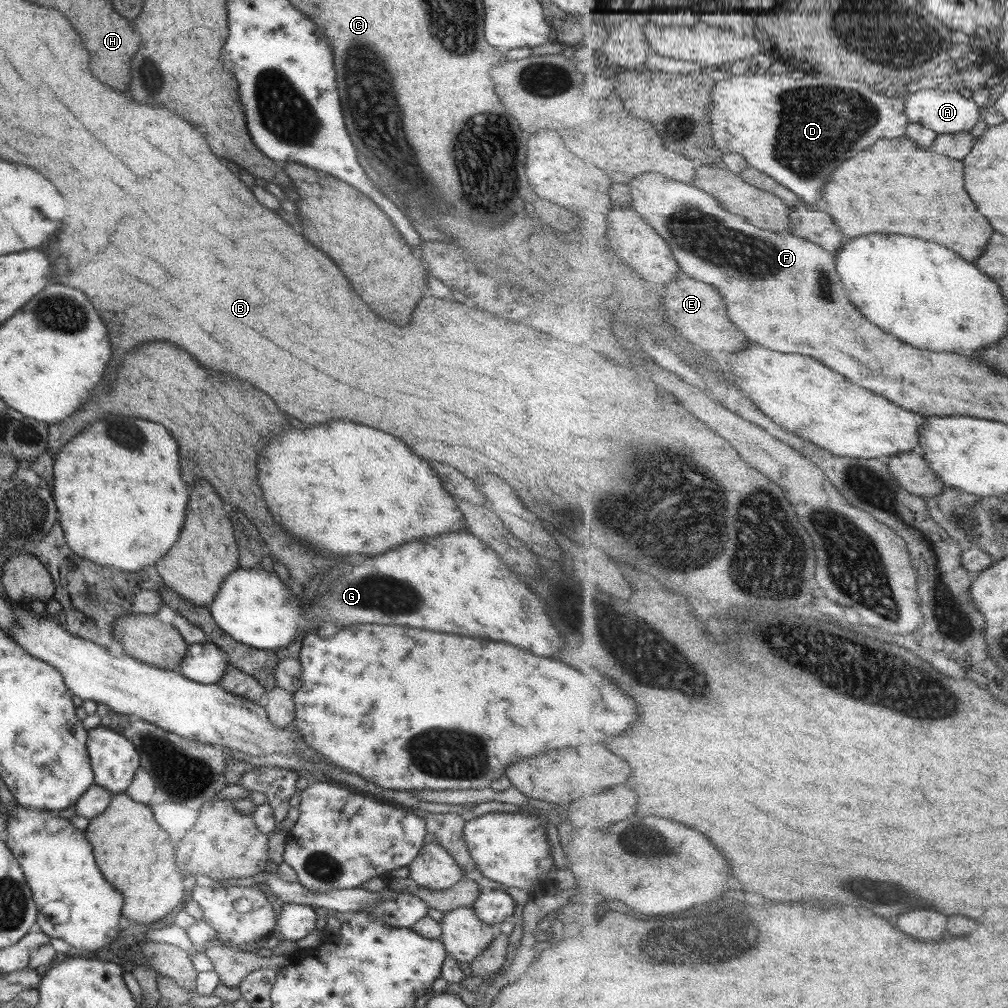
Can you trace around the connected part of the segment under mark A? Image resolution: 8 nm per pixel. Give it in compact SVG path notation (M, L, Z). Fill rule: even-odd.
M923 89L905 96L906 113L910 122L931 128L938 134L969 132L981 120L981 108L967 92Z

